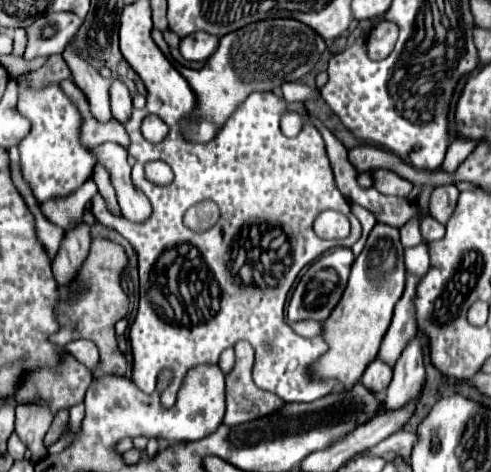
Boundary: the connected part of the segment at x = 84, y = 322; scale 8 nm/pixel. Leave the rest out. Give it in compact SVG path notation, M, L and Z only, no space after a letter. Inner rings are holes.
M93 238L87 260L77 272L75 280L67 286L57 286L57 302L55 302L55 318L59 318L59 332L53 336L53 344L65 346L73 340L87 338L93 340L101 352L101 368L95 378L105 374L127 374L127 362L121 356L115 340L115 322L127 314L129 298L123 292L121 278L127 268L127 252L121 244L111 242L107 238Z

